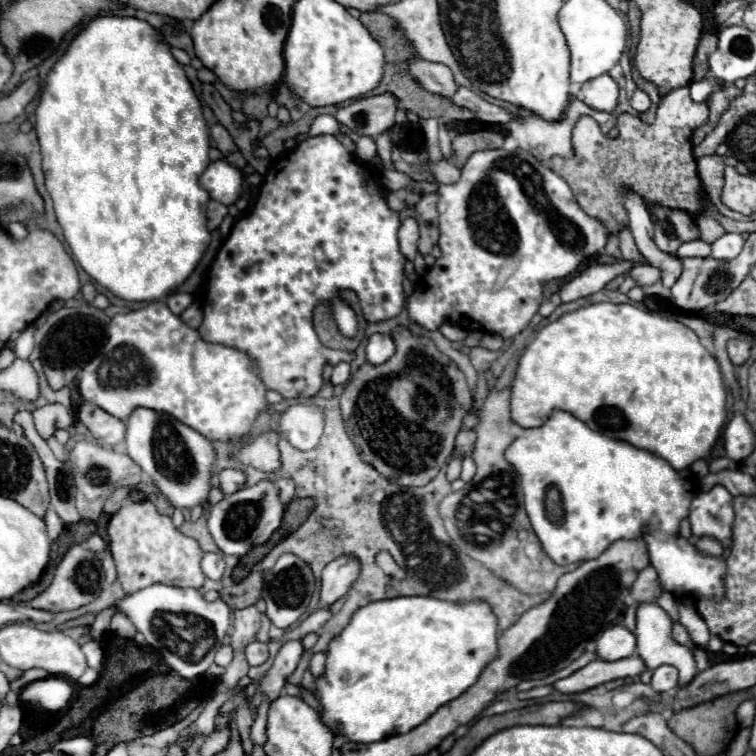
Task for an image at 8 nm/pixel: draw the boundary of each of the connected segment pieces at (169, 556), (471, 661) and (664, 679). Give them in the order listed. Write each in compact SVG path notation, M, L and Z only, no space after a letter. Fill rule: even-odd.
M150 500L126 502L108 524L110 552L116 562L118 580L126 594L132 594L148 584L172 584L180 588L202 588L204 572L200 568L202 548L194 538L184 536L176 530L170 516L158 514Z
M408 596L408 598L370 602L370 604L362 606L360 610L356 610L350 624L344 628L344 632L334 636L328 644L326 670L320 678L314 680L314 696L322 706L320 718L336 736L342 734L348 742L356 742L356 744L370 744L370 742L388 738L392 734L410 732L412 728L420 726L428 716L432 716L440 706L458 698L462 692L466 692L478 680L480 672L484 670L484 664L488 664L488 660L492 660L492 656L496 656L496 648L498 648L496 640L498 640L496 616L492 616L492 612L488 612L488 604L448 604L444 600L432 600L430 596Z
M660 666L660 668L656 668L656 670L652 672L652 682L650 682L650 686L652 686L658 694L676 688L676 686L678 686L678 672L676 672L676 668L674 668L674 666Z

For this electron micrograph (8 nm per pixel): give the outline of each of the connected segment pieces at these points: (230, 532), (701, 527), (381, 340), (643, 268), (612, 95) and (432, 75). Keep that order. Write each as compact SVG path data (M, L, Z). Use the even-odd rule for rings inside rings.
M260 482L250 488L242 488L230 496L224 496L218 504L214 504L208 512L208 530L216 542L216 546L224 554L244 556L250 548L264 544L272 532L280 526L284 504L278 498L278 490L272 482Z
M714 486L710 492L700 492L690 506L690 528L694 536L710 536L724 548L732 546L734 508L732 494L724 486Z
M372 334L366 344L366 358L370 364L382 364L394 352L394 340L386 334Z
M646 262L636 264L628 274L632 274L632 278L642 286L650 286L650 284L656 284L660 280L660 268L650 266Z
M604 74L604 76L598 76L596 80L584 82L576 98L584 100L588 106L596 110L612 112L618 102L618 84L612 80L612 76Z
M410 58L406 72L428 92L440 96L452 96L456 92L456 82L448 66L440 62L430 62L424 58Z

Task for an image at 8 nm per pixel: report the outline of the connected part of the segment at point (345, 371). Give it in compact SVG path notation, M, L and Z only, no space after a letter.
M340 362L334 366L334 372L332 372L332 384L342 384L346 382L350 376L350 364L348 362Z

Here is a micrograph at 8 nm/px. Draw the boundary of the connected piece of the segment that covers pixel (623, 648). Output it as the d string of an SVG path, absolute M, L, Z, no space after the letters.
M616 624L602 632L596 640L596 652L602 660L620 660L636 652L636 636L628 628Z

